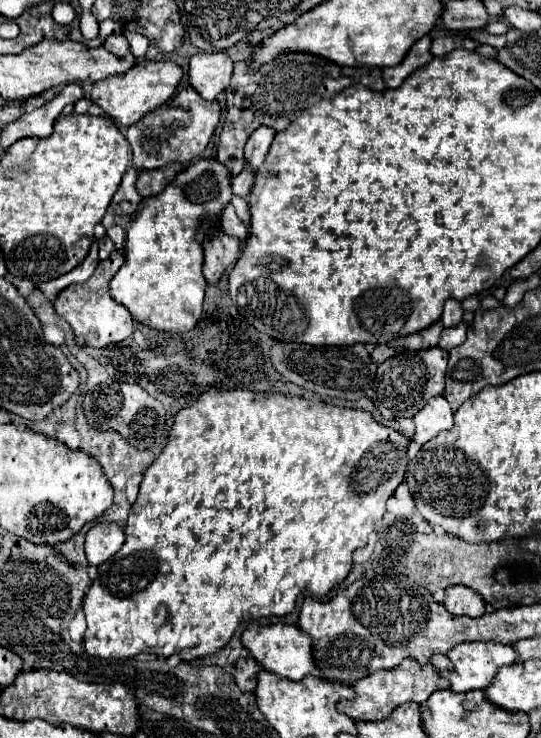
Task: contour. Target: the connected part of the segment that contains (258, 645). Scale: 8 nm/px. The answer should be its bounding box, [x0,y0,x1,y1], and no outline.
[242,624,322,680]

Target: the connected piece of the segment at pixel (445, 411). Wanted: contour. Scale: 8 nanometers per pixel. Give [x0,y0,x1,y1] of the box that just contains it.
[414,394,452,444]

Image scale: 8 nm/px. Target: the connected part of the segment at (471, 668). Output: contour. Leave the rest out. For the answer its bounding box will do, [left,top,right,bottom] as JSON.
[440,642,516,692]

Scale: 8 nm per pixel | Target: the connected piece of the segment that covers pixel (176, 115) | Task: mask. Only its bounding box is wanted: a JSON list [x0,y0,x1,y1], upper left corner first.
[126,86,220,170]

